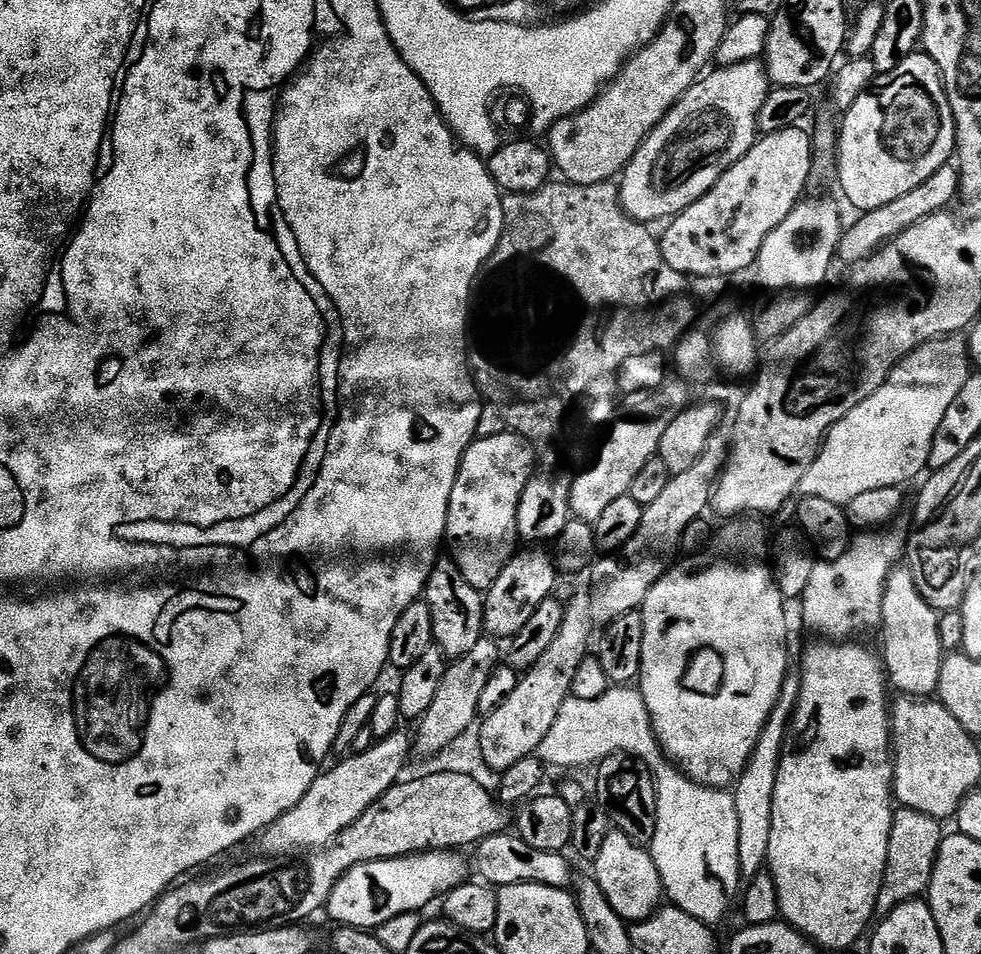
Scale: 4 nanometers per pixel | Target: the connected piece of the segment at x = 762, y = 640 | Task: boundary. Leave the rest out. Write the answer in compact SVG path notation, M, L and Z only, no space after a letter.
M736 518L731 522L725 523L728 524L724 529L717 531L715 533L714 539L711 541L710 549L712 548L712 556L704 556L701 555L699 558L688 558L685 564L677 563L675 566L669 567L668 571L665 572L664 577L659 580L650 590L650 594L646 594L646 598L644 599L644 603L642 607L639 609L640 617L642 618L642 626L644 627L644 633L642 634L642 666L640 667L640 675L638 677L638 687L640 693L642 694L642 698L646 702L646 710L650 714L650 718L652 719L652 729L654 730L654 734L656 735L656 740L660 743L660 747L667 759L671 761L671 763L675 764L677 768L680 769L684 775L689 776L691 780L695 781L696 784L705 784L708 788L723 788L727 789L729 785L735 782L739 776L742 774L742 770L746 766L746 762L752 756L752 751L754 750L754 746L758 742L758 738L762 734L762 730L766 726L766 722L770 718L770 710L774 710L774 702L778 702L778 694L782 690L782 682L785 678L790 674L790 668L788 668L788 620L784 617L784 607L786 607L786 601L784 599L784 595L780 593L778 590L778 586L776 585L776 577L774 575L773 569L771 567L768 568L764 565L764 559L769 559L770 556L770 540L767 540L764 537L764 528L759 524L759 519L756 518Z

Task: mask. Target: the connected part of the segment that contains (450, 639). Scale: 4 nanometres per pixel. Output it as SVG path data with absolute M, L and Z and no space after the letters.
M451 558L437 559L432 566L432 573L424 587L422 597L430 606L430 618L434 622L432 639L435 647L444 651L449 661L462 658L485 635L484 630L484 596L466 578L462 578L462 570Z

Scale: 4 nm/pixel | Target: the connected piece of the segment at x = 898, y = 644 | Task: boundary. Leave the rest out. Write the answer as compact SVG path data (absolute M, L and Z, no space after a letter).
M906 566L893 568L888 577L880 622L884 632L882 663L887 683L908 698L935 697L946 655L940 637L940 613L922 598L914 574Z

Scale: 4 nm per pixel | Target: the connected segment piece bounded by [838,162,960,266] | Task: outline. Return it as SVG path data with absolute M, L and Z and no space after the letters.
M952 162L943 164L934 174L930 174L930 178L926 178L926 182L922 182L922 186L914 186L910 194L902 194L902 198L894 198L894 202L886 202L886 206L878 206L878 210L857 215L855 217L857 220L849 228L847 225L840 233L839 259L841 261L844 259L845 265L848 266L858 263L859 260L865 260L889 238L906 231L912 224L922 222L922 218L930 214L945 211L949 207L948 203L954 198L957 199L959 190L959 167Z

